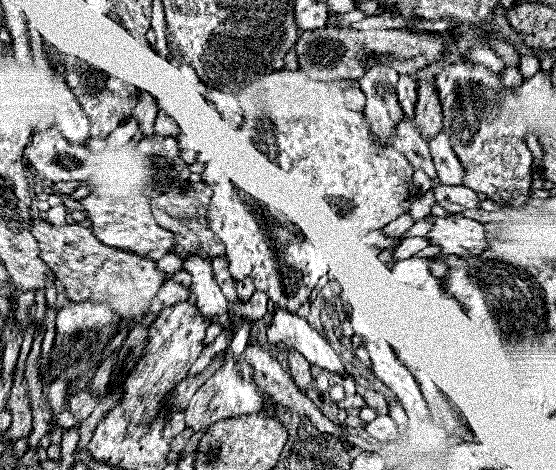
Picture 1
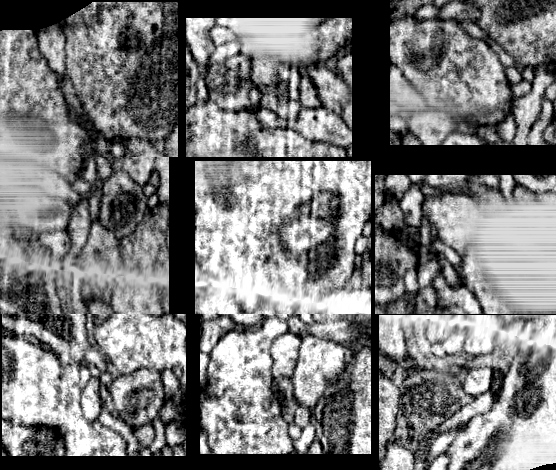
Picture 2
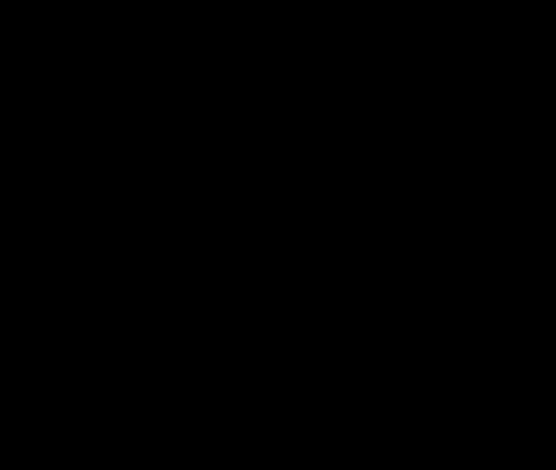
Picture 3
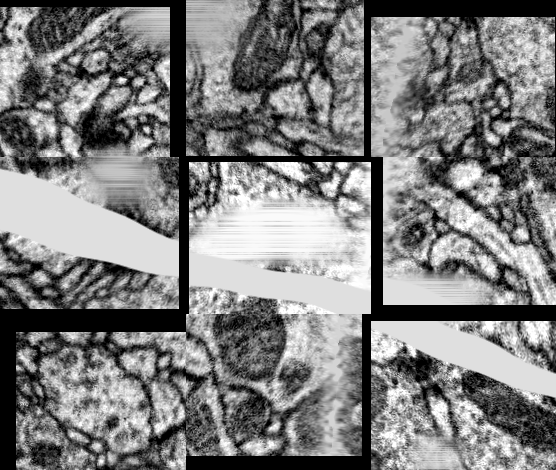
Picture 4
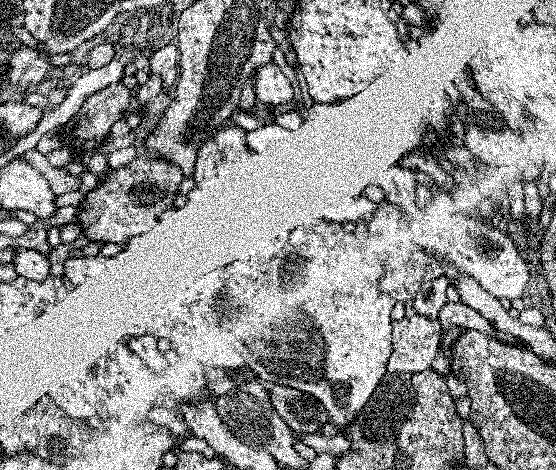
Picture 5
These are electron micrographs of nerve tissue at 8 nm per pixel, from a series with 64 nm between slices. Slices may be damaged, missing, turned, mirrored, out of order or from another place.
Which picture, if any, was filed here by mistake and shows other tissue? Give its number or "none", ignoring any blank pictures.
none

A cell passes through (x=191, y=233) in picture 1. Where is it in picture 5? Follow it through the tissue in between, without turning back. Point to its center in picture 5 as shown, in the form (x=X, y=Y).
(x=406, y=270)

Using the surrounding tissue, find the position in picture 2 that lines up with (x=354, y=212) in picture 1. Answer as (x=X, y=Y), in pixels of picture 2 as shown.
(x=337, y=202)

